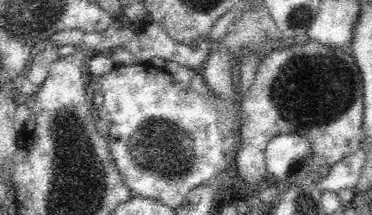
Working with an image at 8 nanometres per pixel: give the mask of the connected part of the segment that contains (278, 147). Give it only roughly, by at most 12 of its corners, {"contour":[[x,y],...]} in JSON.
{"contour":[[297,134],[273,136],[270,174],[288,184],[310,179],[312,145]]}

